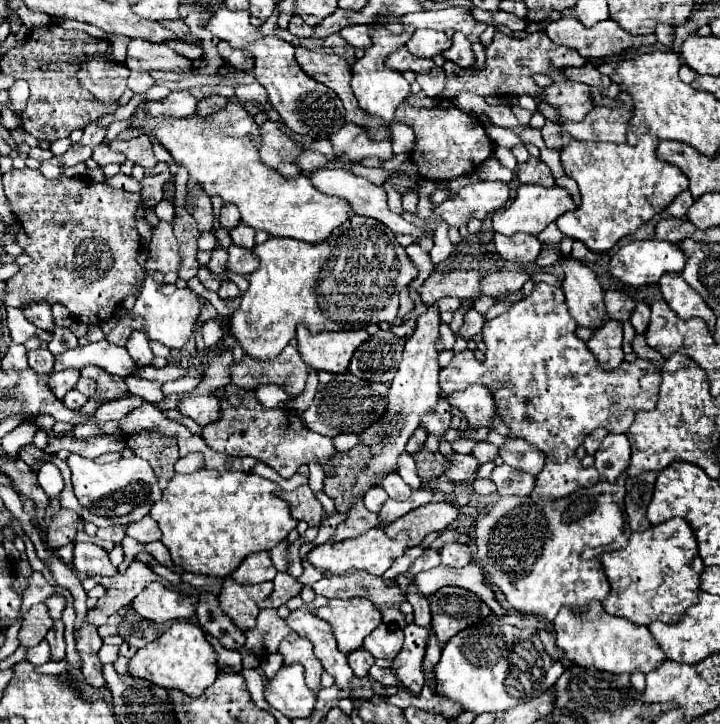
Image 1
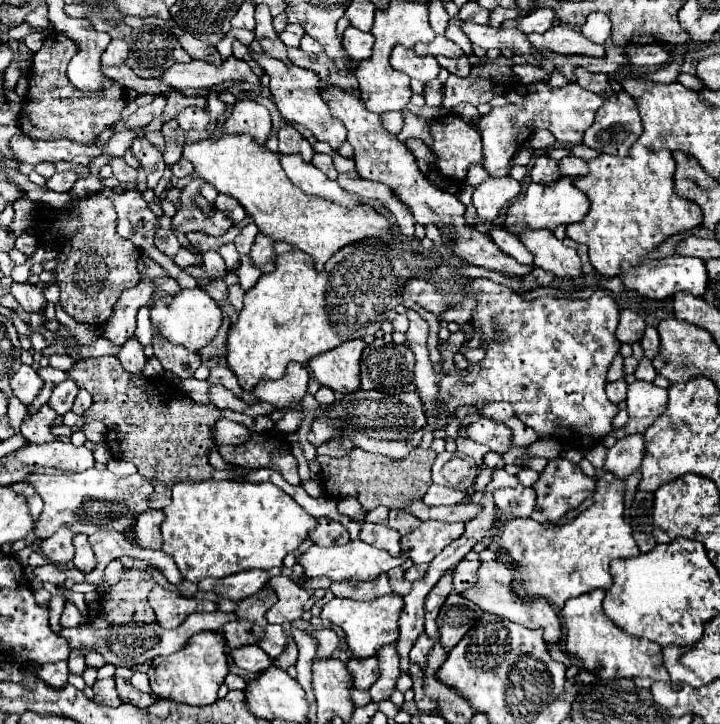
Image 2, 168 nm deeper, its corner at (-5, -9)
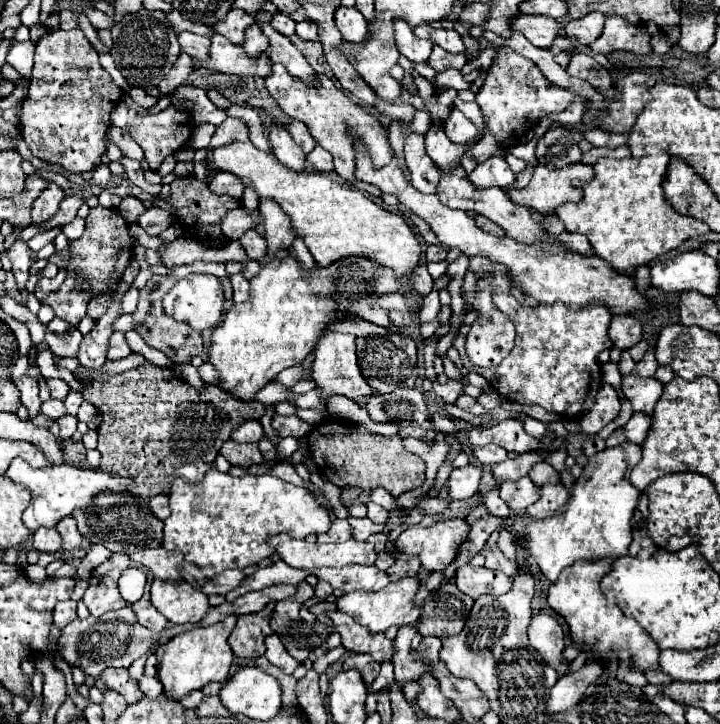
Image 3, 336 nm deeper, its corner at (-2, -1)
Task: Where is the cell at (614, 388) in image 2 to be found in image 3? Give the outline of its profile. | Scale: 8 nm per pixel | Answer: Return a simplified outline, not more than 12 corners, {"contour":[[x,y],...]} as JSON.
{"contour":[[603,384],[595,406],[581,416],[581,430],[597,434],[621,408],[613,386]]}

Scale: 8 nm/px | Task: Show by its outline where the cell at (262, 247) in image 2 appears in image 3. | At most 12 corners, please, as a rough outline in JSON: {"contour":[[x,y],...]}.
{"contour":[[259,200],[269,256],[297,238],[279,204]]}

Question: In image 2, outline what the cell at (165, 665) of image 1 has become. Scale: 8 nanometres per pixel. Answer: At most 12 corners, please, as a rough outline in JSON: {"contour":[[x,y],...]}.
{"contour":[[194,634],[154,658],[154,696],[190,706],[218,700],[228,674],[224,638]]}

